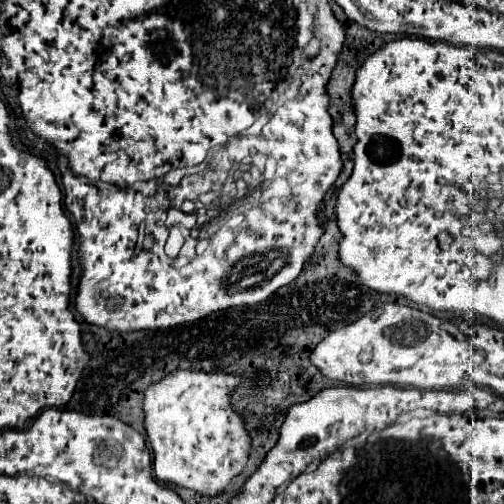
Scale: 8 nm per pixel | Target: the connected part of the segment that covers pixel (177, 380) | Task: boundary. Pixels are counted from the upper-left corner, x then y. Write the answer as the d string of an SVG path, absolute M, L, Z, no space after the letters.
M178 371L146 389L144 427L154 451L154 473L160 481L170 481L194 489L196 493L202 495L216 495L222 493L230 485L232 477L244 469L250 449L250 437L244 431L242 417L234 413L230 407L230 393L240 383L242 377L226 375L222 371L214 371L214 373Z

